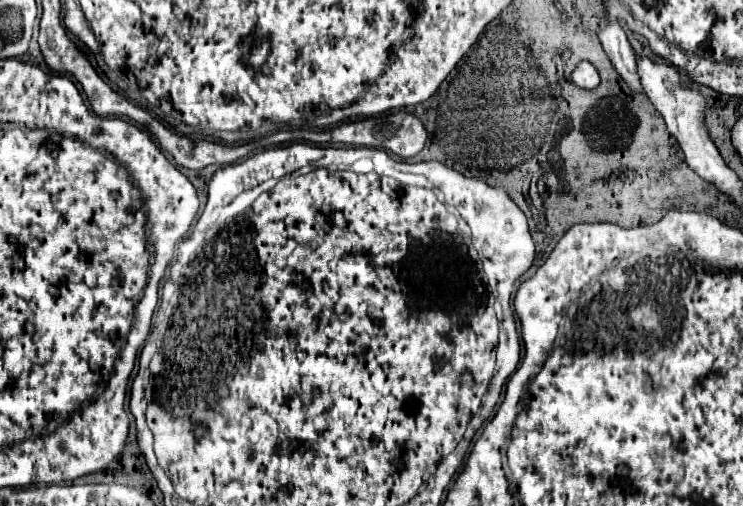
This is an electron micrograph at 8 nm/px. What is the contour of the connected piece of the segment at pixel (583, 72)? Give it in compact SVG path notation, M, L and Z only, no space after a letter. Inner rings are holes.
M582 61L574 71L572 71L572 81L578 87L586 87L586 89L594 89L598 85L598 71L594 69L592 63Z

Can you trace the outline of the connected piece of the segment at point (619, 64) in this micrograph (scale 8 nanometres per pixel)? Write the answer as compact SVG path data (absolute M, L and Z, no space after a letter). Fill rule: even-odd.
M616 19L604 21L600 31L598 31L598 39L604 47L604 51L608 53L612 65L616 67L618 75L626 81L626 85L634 91L634 93L642 93L642 83L638 81L638 71L636 71L636 53L630 47L624 29L620 27L620 23Z

